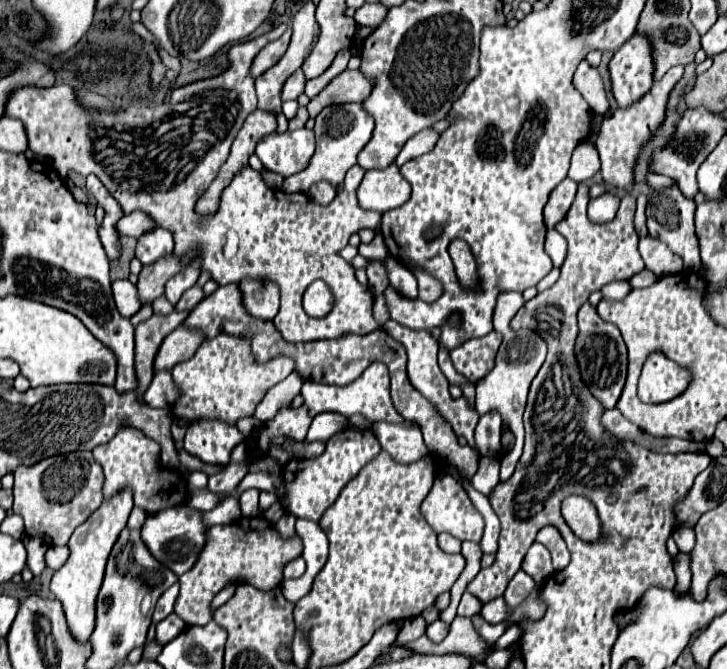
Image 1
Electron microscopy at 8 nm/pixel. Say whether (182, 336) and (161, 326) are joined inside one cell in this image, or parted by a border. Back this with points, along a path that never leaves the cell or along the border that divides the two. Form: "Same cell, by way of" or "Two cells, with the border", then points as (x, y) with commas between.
Two cells, with the border (156, 372), (154, 370), (155, 357), (163, 341), (167, 338), (167, 335), (170, 335), (177, 327), (183, 324)

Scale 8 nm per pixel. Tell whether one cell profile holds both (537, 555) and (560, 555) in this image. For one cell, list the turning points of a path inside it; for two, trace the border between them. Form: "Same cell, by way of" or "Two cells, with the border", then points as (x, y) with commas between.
Two cells, with the border (536, 540), (545, 545), (545, 547), (547, 547), (547, 549), (550, 551), (552, 559)

